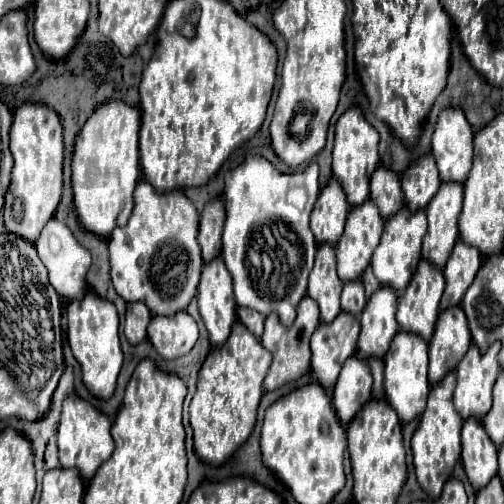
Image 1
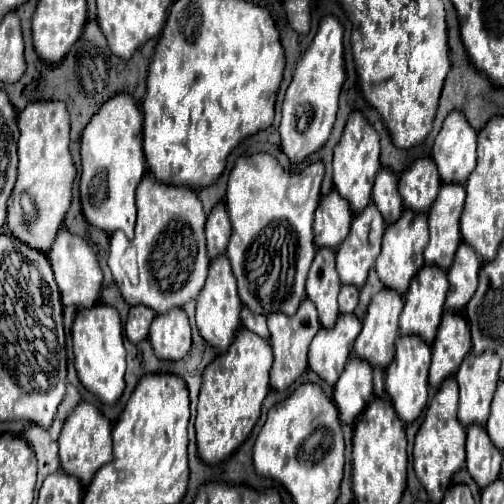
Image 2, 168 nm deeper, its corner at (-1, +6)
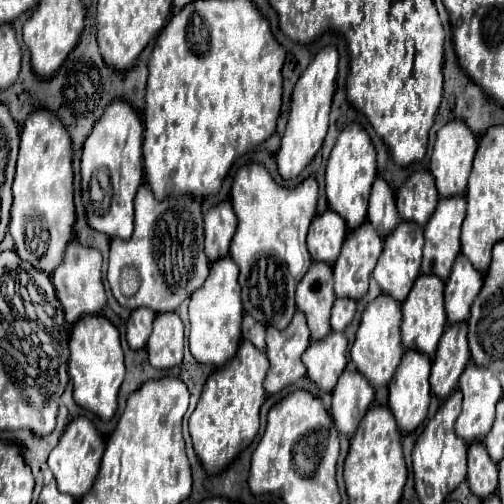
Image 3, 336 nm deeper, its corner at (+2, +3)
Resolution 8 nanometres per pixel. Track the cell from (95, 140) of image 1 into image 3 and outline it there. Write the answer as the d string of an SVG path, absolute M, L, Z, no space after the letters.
M122 99L108 105L82 151L82 201L88 211L88 225L110 237L128 239L134 231L134 195L144 179L142 142L144 124L135 109Z

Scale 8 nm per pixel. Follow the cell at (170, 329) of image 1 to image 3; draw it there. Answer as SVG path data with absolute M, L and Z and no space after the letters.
M160 313L148 339L150 363L156 369L170 369L182 363L184 325L176 313Z

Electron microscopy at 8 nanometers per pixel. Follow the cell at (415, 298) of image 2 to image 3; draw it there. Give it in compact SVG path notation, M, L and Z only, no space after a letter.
M420 275L402 303L402 345L412 351L420 351L428 357L434 357L438 341L446 329L446 315L444 315L444 283L436 275Z

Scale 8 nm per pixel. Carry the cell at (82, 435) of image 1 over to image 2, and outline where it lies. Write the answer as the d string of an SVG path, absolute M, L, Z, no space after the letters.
M81 402L75 406L75 410L69 414L69 418L63 424L61 436L59 436L59 460L61 470L79 478L83 486L87 486L95 472L111 460L111 422L99 412L97 406L89 402Z

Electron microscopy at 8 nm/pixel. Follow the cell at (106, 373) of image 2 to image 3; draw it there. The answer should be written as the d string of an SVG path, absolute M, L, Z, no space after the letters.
M86 315L74 325L70 335L68 373L74 387L74 401L104 421L112 419L118 407L118 389L124 381L124 355L120 347L120 333L104 315Z

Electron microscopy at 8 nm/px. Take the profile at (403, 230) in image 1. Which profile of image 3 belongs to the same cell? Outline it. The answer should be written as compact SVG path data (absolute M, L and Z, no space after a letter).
M402 221L400 227L396 227L396 231L392 231L392 235L388 235L388 239L384 239L384 251L372 273L372 277L380 285L382 293L394 297L398 303L402 303L408 297L416 277L420 275L422 247L424 247L424 231L422 231L422 227L416 227L416 223Z

